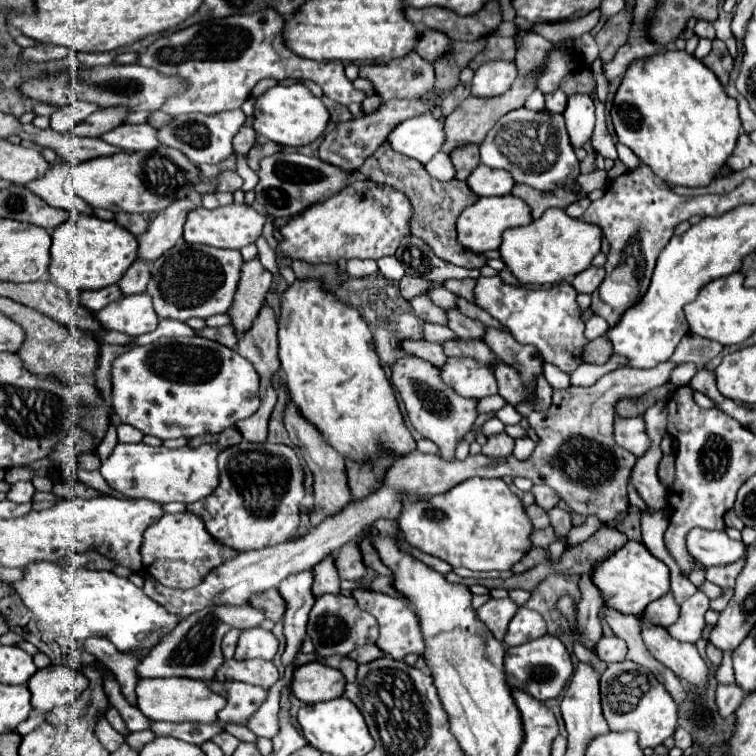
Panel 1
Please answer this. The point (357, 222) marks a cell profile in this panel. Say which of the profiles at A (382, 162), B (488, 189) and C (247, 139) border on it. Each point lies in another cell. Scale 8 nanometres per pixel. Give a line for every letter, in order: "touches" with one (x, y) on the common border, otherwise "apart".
A: touches (395, 189)
B: apart
C: apart

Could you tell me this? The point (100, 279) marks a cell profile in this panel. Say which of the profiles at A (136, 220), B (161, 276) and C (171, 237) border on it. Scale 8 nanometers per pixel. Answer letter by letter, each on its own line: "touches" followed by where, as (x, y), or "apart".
A: touches (126, 229)
B: apart
C: touches (137, 247)

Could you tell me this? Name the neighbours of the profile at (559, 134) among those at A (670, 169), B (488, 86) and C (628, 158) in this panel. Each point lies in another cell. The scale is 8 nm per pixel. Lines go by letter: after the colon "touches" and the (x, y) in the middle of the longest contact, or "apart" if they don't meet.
A: apart
B: apart
C: apart

